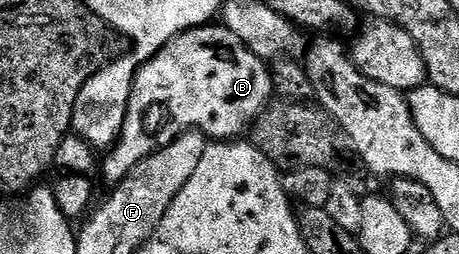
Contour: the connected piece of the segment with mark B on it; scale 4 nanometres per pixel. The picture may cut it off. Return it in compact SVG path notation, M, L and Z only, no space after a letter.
M208 23L198 29L178 33L160 53L139 66L119 137L106 150L107 158L102 158L101 177L108 181L108 186L118 185L127 178L129 171L133 171L133 167L137 167L137 163L164 149L183 133L194 131L215 141L238 138L242 134L239 132L262 111L271 93L273 95L272 70L263 68L267 68L263 58L247 49L245 43L241 43L241 39L237 39L237 35L222 23Z

